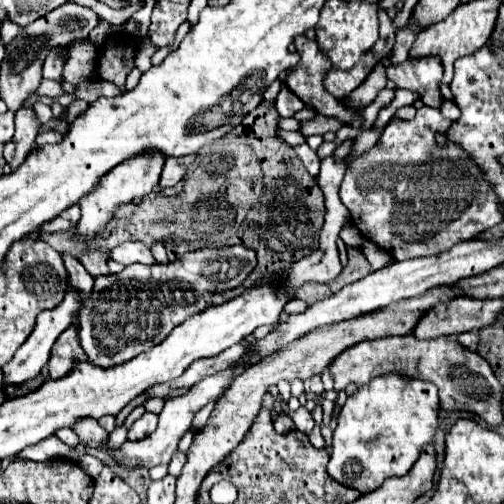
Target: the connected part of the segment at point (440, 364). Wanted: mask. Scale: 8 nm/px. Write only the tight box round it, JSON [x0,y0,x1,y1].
[329,336,501,424]

